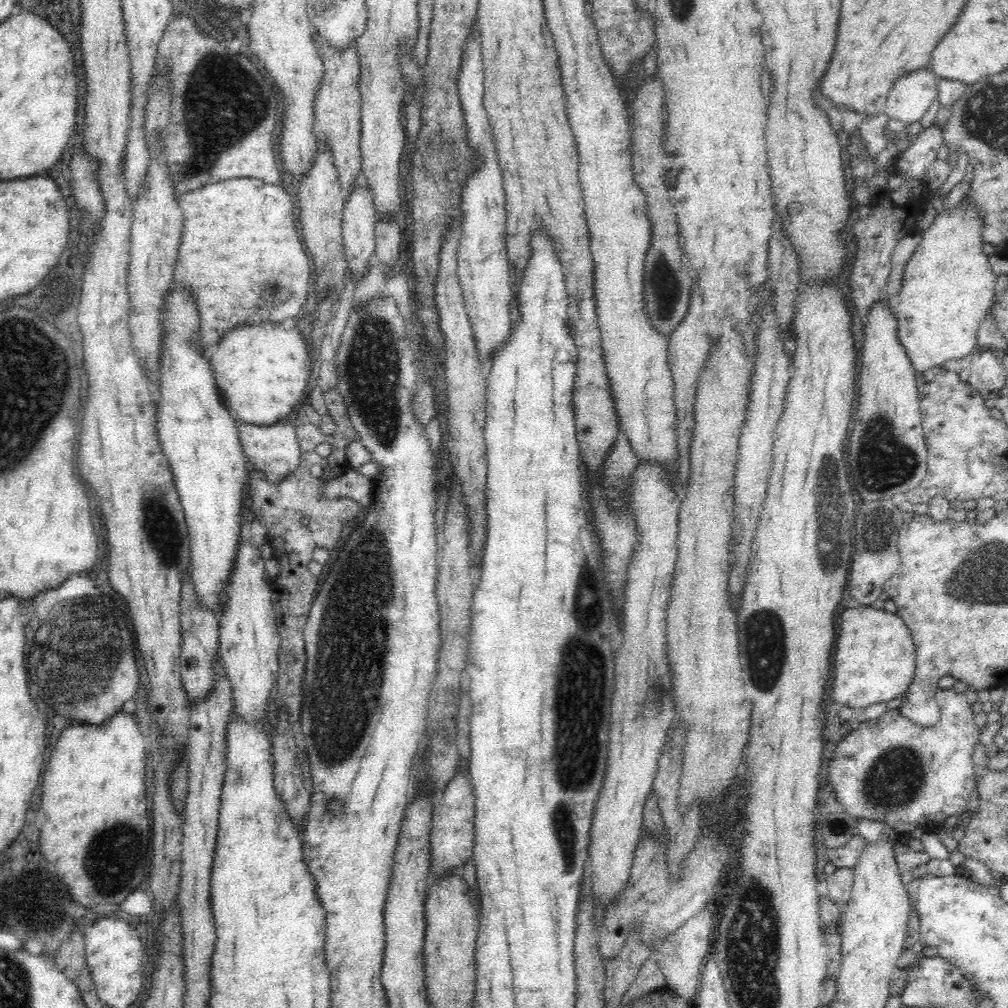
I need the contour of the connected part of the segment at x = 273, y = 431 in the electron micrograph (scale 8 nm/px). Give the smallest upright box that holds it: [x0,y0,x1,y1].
[237,419,301,486]

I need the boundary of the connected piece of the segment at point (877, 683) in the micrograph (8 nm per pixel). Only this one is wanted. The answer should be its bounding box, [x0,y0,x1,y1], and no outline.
[832,605,916,708]

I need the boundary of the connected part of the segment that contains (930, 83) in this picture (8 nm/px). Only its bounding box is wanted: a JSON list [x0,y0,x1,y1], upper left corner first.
[885,66,938,125]

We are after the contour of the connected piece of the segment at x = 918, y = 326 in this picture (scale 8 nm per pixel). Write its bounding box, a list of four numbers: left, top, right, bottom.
[893,201,998,376]

